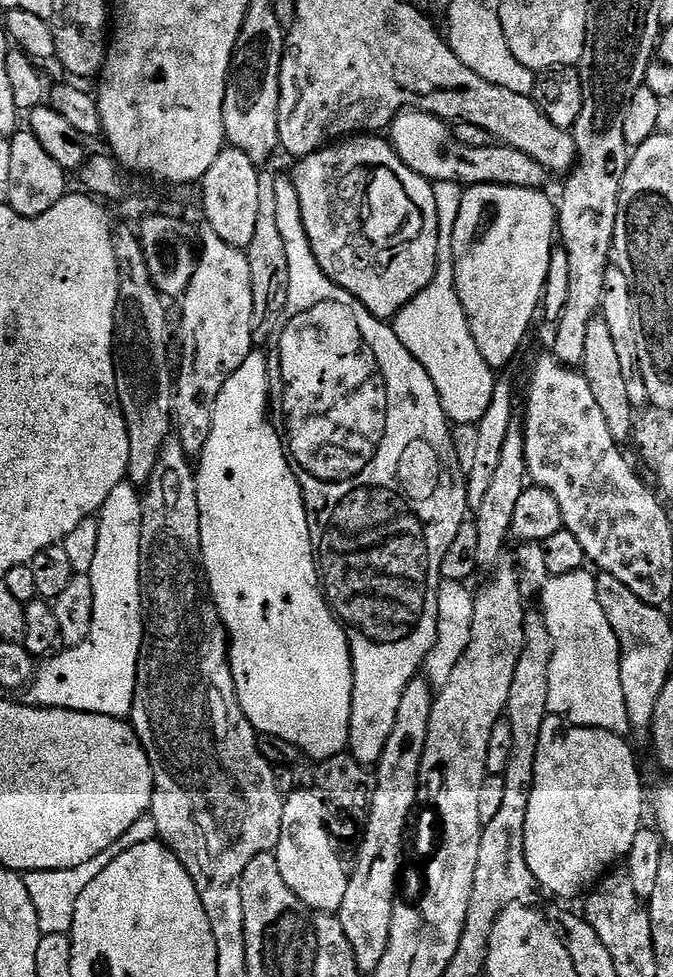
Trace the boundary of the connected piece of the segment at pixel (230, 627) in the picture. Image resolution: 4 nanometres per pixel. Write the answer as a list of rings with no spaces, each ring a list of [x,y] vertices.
[[[253,350],[246,358],[246,362],[242,362],[242,366],[238,366],[238,370],[234,370],[234,374],[230,374],[230,378],[226,382],[226,386],[222,386],[222,394],[218,394],[216,405],[212,411],[212,429],[210,430],[210,438],[206,442],[206,446],[200,451],[198,457],[198,471],[196,472],[196,489],[198,490],[198,506],[200,507],[200,545],[202,546],[202,554],[204,555],[204,572],[208,576],[208,589],[212,592],[212,600],[216,603],[216,609],[220,612],[220,617],[224,623],[224,627],[228,630],[228,638],[230,641],[230,656],[234,661],[234,675],[236,677],[236,697],[242,706],[242,710],[246,714],[246,718],[252,723],[252,727],[257,733],[265,736],[277,736],[279,740],[288,740],[291,744],[295,744],[301,753],[312,756],[320,756],[319,758],[327,758],[336,756],[345,751],[348,743],[348,727],[350,726],[350,714],[352,713],[352,651],[348,645],[348,634],[343,624],[336,619],[323,591],[322,577],[318,571],[318,556],[312,547],[312,535],[308,529],[308,512],[304,508],[304,495],[300,492],[300,483],[297,482],[295,474],[292,472],[290,458],[282,450],[282,442],[278,442],[278,434],[274,434],[272,429],[272,421],[270,419],[270,391],[268,392],[268,364],[270,368],[270,360],[263,356],[263,351]]]

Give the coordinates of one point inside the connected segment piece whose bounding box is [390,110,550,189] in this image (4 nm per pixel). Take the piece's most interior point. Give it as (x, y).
(427, 144)

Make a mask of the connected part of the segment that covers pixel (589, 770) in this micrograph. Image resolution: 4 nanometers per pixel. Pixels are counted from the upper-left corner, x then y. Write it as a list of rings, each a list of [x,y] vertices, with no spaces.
[[[556,718],[545,720],[542,726],[536,780],[528,795],[524,853],[541,889],[556,896],[583,897],[613,867],[611,864],[615,860],[623,861],[627,857],[634,834],[638,834],[642,827],[644,784],[640,781],[640,768],[632,753],[633,745],[628,745],[623,735],[601,728],[575,726],[569,727],[569,732],[560,732],[560,727],[561,721]]]

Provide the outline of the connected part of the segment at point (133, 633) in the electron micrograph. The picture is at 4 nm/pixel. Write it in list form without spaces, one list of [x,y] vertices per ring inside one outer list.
[[[125,482],[110,490],[98,513],[98,551],[94,553],[94,566],[90,573],[94,586],[94,622],[90,626],[90,634],[86,642],[73,648],[65,647],[39,665],[30,684],[33,705],[64,708],[67,712],[89,712],[95,716],[131,717],[136,671],[144,645],[144,621],[140,611],[140,523],[143,517],[141,493],[131,483]]]

